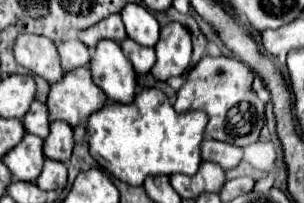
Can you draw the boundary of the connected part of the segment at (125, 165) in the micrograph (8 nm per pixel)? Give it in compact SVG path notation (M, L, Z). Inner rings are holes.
M144 88L136 94L134 104L108 102L100 112L94 112L88 118L90 154L114 178L130 186L142 186L146 176L158 174L192 176L202 162L200 146L206 122L206 112L190 110L176 114L162 90Z

